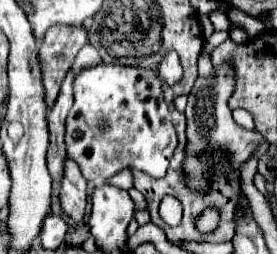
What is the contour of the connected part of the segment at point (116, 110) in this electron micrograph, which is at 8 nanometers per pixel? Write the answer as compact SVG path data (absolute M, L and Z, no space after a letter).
M168 52L156 70L138 66L118 66L118 64L96 64L82 70L74 80L74 106L66 118L66 152L80 166L86 180L104 178L118 174L124 168L142 170L154 178L164 176L168 162L178 144L176 130L170 118L170 108L164 102L162 86L174 86L182 78L182 66L176 52Z

